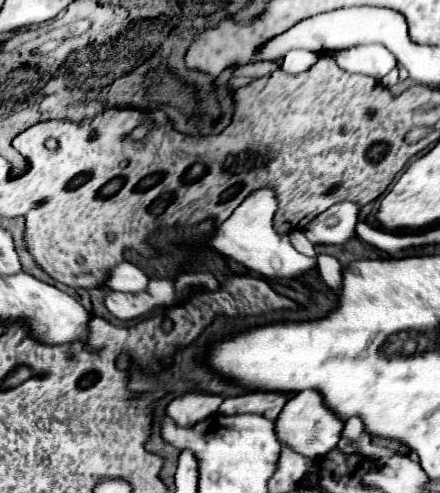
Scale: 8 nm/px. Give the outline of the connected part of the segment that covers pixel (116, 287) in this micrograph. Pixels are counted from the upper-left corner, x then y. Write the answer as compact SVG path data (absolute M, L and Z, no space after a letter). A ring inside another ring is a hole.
M119 263L109 271L107 281L103 283L103 287L111 289L111 291L123 291L123 293L139 293L145 291L149 285L149 277L135 267L133 263Z

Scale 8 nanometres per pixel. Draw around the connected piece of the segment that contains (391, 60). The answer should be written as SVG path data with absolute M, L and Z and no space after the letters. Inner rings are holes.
M357 45L347 51L331 53L331 57L347 73L369 75L377 81L397 65L395 57L389 51L385 51L385 47L381 45Z

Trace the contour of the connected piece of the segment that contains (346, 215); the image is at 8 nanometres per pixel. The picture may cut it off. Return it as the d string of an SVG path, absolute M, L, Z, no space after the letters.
M337 203L303 228L308 240L316 244L338 245L338 240L355 235L359 207L355 203Z

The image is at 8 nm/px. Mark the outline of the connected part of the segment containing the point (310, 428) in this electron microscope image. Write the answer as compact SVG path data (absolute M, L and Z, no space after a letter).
M305 389L301 393L297 393L293 399L289 399L275 423L275 433L277 433L279 441L289 443L289 447L293 447L293 451L297 451L305 457L321 457L327 451L331 451L337 445L337 441L341 439L341 431L343 431L341 417L335 415L335 411L331 411L325 405L323 395L317 389Z

